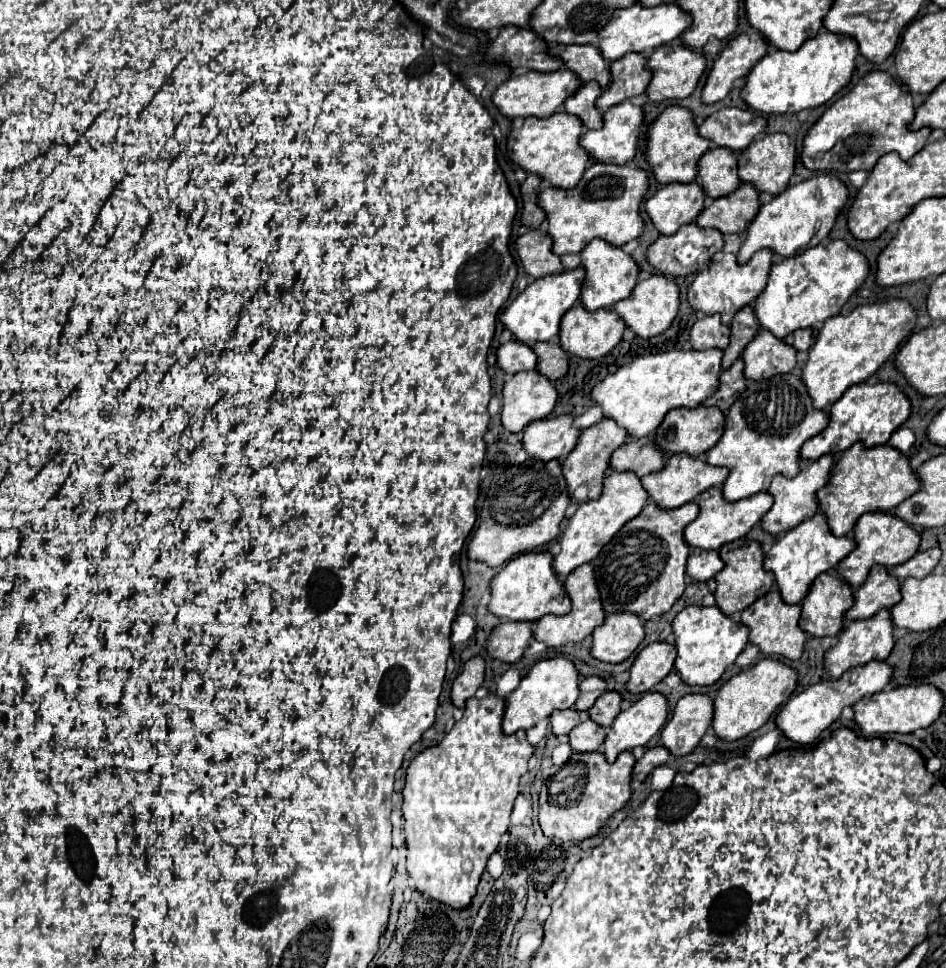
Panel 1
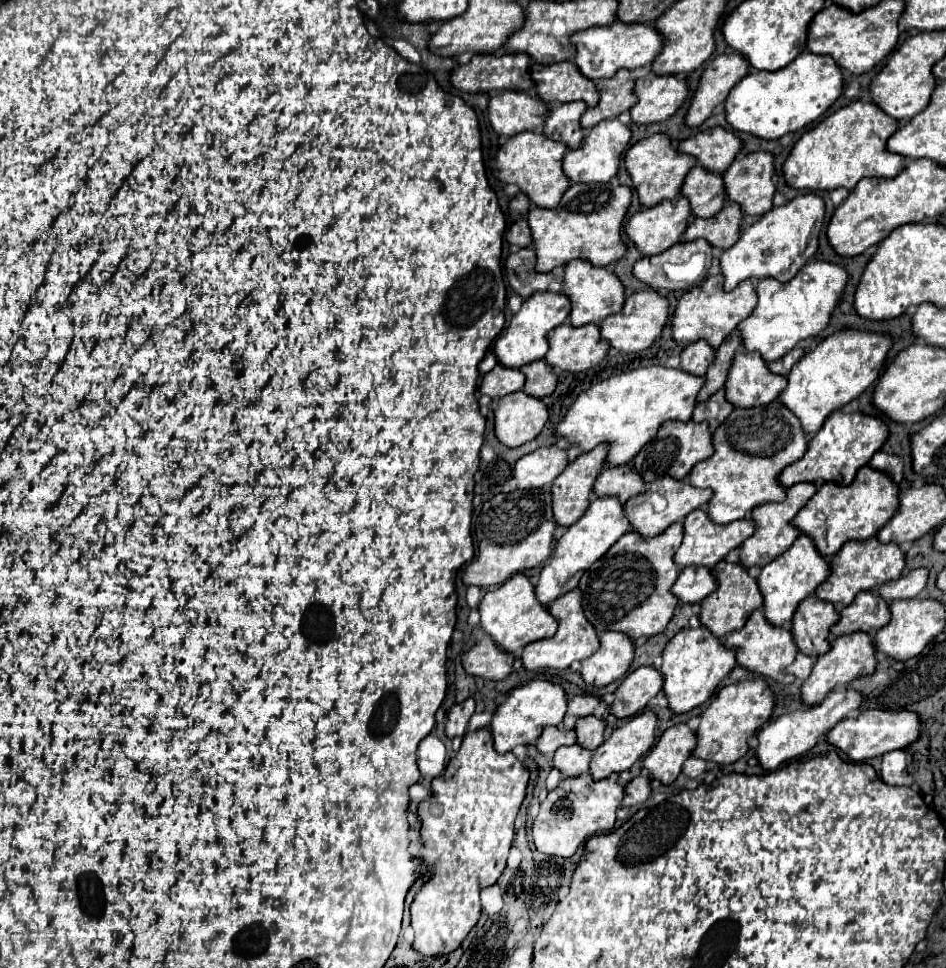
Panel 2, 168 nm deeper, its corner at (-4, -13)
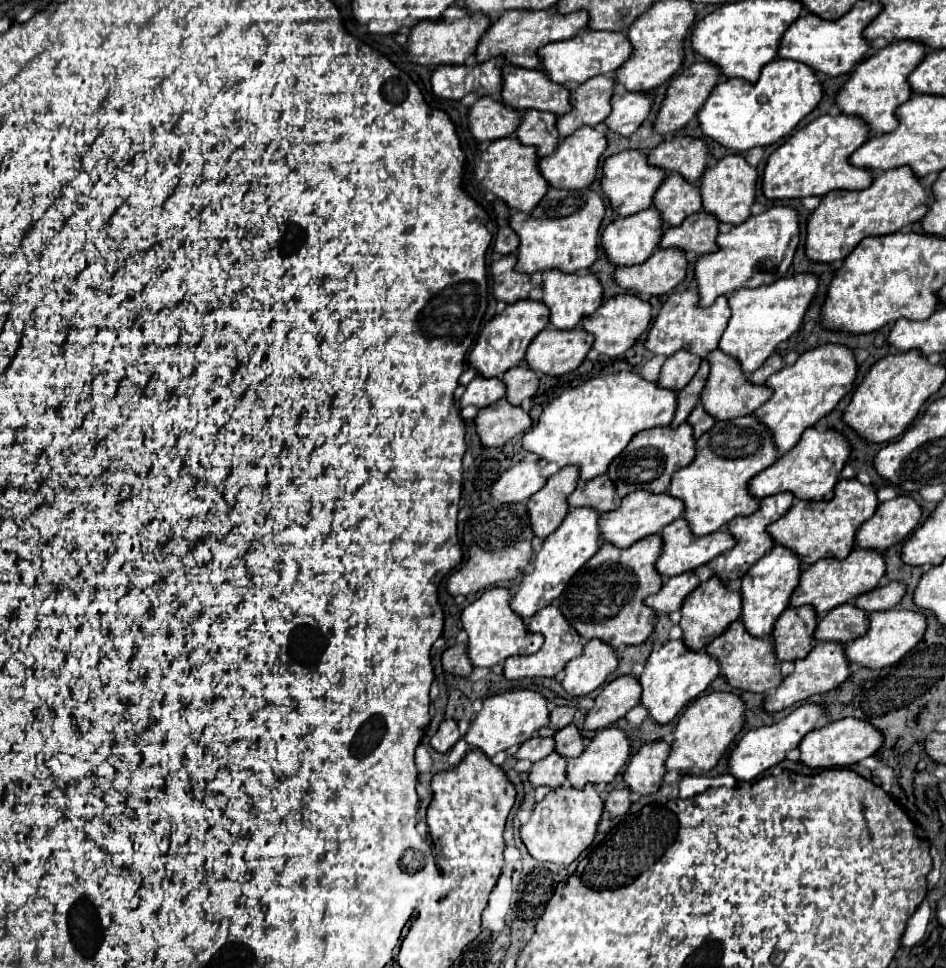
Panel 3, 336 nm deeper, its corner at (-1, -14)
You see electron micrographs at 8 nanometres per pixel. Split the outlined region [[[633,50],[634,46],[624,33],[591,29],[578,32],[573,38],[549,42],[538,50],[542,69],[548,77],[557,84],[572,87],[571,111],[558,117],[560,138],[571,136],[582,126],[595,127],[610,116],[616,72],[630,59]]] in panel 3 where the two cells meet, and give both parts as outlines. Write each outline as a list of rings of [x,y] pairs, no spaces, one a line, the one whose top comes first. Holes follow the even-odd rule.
[[[586,29],[575,34],[573,38],[549,42],[538,50],[538,55],[542,69],[553,82],[575,88],[594,76],[615,77],[619,67],[630,59],[633,50],[630,39],[622,32]]]
[[[599,75],[572,88],[571,111],[558,117],[559,137],[571,136],[582,126],[595,127],[604,122],[612,110],[614,85],[615,77]]]

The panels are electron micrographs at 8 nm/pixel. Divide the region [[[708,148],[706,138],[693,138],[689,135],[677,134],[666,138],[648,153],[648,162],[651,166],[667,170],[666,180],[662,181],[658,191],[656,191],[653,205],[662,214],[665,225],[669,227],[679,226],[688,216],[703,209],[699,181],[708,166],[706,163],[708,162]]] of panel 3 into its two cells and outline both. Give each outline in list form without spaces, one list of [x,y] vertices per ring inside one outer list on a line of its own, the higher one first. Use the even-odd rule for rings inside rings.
[[[679,134],[670,136],[648,153],[648,162],[667,173],[678,173],[690,184],[699,185],[708,164],[709,145],[706,138]]]
[[[667,173],[656,191],[653,206],[662,214],[665,225],[679,226],[688,216],[703,209],[699,185],[690,184],[678,173]]]

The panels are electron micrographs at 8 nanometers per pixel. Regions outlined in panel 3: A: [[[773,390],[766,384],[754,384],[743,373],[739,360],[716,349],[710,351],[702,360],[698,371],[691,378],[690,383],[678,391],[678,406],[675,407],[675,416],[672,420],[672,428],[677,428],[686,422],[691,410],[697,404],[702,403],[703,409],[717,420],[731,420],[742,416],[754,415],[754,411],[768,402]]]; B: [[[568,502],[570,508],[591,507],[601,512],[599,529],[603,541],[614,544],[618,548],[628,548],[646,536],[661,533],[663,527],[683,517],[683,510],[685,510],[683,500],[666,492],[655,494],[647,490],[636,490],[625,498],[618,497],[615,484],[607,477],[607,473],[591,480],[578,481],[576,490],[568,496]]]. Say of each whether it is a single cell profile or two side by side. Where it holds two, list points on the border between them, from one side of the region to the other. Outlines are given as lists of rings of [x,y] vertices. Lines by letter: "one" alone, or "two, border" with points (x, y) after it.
A: two, border (707, 358), (709, 373), (701, 389), (701, 402)
B: two, border (621, 498), (617, 507), (601, 513)

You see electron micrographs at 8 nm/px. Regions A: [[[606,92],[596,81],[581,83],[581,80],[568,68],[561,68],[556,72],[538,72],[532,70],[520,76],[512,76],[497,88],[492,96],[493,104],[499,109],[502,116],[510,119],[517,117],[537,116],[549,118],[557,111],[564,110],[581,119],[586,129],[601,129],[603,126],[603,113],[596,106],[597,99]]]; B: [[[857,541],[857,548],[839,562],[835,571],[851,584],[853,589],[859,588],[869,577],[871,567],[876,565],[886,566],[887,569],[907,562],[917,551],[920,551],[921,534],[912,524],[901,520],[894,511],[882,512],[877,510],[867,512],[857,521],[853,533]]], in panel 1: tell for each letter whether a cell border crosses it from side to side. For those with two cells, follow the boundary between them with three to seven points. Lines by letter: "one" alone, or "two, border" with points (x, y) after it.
A: two, border (582, 83), (564, 102), (563, 109)
B: one

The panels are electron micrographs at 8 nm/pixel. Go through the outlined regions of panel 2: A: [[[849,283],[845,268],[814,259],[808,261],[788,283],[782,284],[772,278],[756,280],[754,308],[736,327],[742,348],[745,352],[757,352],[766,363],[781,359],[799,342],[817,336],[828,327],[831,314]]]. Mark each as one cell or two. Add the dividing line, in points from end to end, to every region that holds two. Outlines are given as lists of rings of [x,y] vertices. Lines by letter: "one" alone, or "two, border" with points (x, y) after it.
A: one

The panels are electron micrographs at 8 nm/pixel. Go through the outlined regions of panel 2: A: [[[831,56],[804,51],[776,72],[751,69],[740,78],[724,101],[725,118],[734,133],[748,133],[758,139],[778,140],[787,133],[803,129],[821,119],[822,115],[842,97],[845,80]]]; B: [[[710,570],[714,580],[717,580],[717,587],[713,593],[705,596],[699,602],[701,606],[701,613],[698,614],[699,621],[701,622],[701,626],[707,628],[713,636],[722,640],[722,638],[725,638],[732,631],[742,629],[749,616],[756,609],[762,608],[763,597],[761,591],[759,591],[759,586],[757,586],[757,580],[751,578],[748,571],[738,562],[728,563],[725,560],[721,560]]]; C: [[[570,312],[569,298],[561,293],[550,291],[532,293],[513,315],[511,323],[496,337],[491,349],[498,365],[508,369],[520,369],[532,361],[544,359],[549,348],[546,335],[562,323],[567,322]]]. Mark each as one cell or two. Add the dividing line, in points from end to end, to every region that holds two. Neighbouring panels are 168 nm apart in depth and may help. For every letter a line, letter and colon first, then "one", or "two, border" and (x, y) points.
A: one
B: one
C: one

